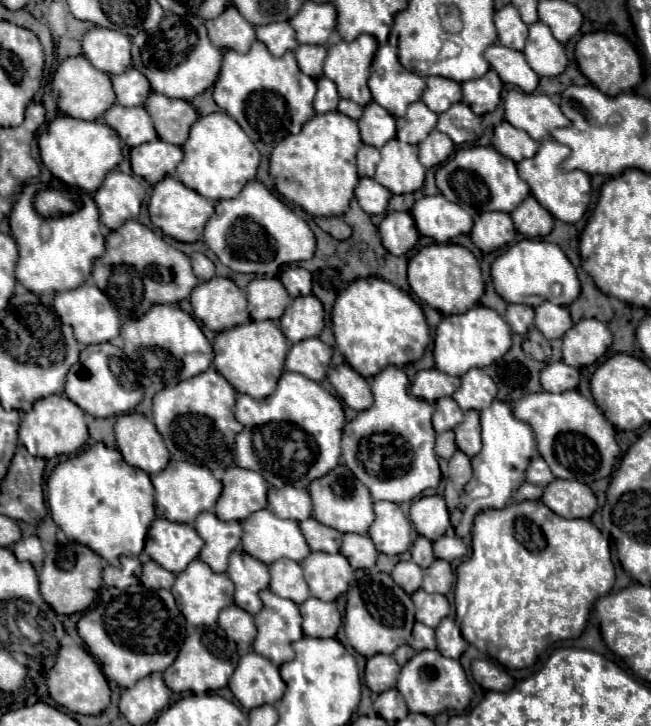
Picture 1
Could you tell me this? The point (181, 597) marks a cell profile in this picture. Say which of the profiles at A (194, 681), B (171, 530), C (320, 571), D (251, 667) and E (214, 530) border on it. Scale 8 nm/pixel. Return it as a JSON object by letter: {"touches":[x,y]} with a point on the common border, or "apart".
{"A":{"touches":[199,626]},"B":{"touches":[187,565]},"C":"apart","D":"apart","E":{"touches":[210,566]}}

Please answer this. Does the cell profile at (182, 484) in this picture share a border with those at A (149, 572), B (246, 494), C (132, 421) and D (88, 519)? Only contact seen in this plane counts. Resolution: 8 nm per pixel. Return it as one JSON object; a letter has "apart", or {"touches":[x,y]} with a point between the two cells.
{"A":"apart","B":{"touches":[219,494]},"C":{"touches":[162,469]},"D":{"touches":[154,492]}}

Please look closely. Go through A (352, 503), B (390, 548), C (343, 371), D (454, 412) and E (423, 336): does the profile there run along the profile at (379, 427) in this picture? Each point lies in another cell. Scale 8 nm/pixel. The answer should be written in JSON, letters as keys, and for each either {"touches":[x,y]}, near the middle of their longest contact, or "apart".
{"A":{"touches":[359,480]},"B":{"touches":[388,500]},"C":{"touches":[373,397]},"D":{"touches":[432,421]},"E":{"touches":[384,367]}}

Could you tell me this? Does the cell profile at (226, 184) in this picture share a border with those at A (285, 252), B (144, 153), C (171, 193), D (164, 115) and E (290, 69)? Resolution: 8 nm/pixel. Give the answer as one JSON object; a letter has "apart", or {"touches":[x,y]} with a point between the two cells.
{"A":{"touches":[237,194]},"B":{"touches":[180,161]},"C":{"touches":[193,189]},"D":{"touches":[190,129]},"E":{"touches":[239,125]}}

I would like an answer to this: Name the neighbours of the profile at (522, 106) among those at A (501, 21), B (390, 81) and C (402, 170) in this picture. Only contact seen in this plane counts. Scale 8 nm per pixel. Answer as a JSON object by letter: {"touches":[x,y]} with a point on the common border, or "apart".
{"A":"apart","B":"apart","C":"apart"}

